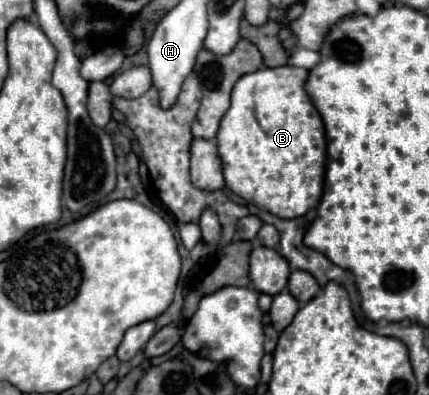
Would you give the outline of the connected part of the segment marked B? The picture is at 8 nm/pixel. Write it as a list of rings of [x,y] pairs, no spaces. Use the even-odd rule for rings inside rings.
[[[277,66],[263,68],[239,78],[231,92],[231,108],[225,112],[217,132],[217,150],[223,164],[223,176],[229,190],[243,200],[267,210],[279,218],[297,218],[315,208],[323,192],[325,174],[325,128],[319,112],[305,92],[305,68]]]

